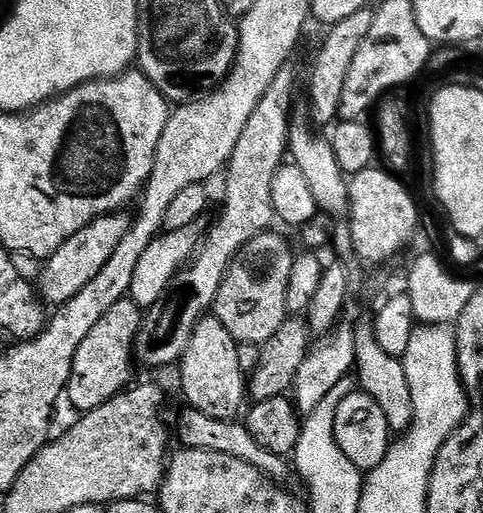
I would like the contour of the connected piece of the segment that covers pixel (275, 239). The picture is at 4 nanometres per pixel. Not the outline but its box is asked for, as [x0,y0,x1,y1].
[215,233,295,344]

